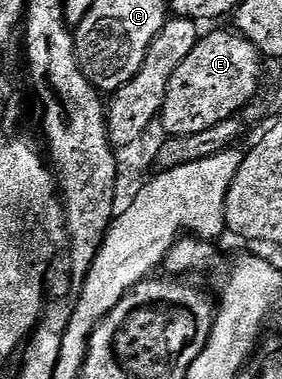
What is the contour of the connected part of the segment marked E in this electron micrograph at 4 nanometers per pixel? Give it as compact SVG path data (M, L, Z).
M237 31L210 32L178 66L168 82L160 111L160 125L169 136L200 134L221 120L237 116L255 96L262 80L264 57L258 47Z

